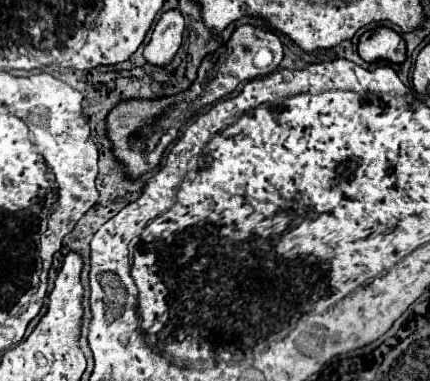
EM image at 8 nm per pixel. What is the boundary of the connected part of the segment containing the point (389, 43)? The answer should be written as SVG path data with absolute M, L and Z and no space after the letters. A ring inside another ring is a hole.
M376 27L362 33L358 43L358 55L368 61L392 61L402 63L406 59L406 41L390 27Z

